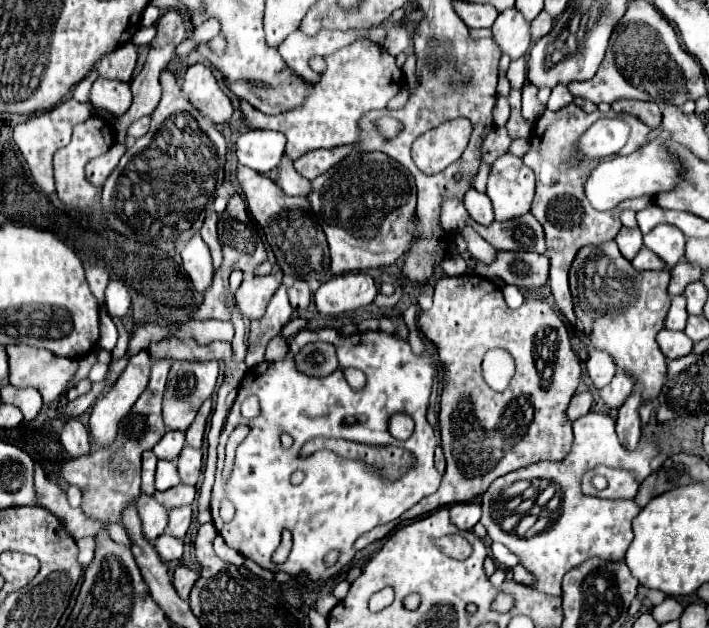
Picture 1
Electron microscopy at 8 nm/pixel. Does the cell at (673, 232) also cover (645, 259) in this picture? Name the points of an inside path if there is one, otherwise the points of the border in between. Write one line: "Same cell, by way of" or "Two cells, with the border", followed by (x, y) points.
Two cells, with the border (644, 246), (647, 247), (647, 249), (653, 251), (655, 255), (658, 255), (666, 263), (666, 268)

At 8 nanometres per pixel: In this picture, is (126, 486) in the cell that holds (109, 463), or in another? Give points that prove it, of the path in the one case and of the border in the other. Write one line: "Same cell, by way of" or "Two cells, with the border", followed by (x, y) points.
Same cell, by way of (116, 476)

